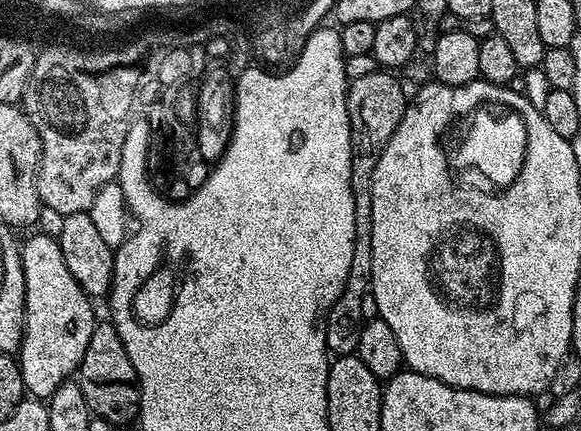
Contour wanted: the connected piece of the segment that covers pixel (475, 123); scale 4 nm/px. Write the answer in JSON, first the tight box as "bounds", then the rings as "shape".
{"bounds":[450,105,527,189],"shape":[[[488,105],[486,107],[477,107],[470,111],[464,119],[458,120],[453,128],[453,136],[455,135],[455,151],[450,156],[452,168],[456,172],[459,171],[480,171],[489,182],[495,183],[496,188],[502,189],[510,185],[517,177],[517,173],[521,173],[523,162],[525,161],[525,149],[527,142],[525,141],[525,125],[521,125],[521,117],[514,115],[510,109],[500,107],[498,105]]]}

